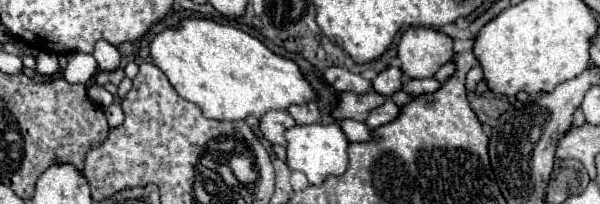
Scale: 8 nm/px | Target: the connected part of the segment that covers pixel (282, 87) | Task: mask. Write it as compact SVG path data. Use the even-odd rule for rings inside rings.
M191 18L181 22L177 28L163 30L151 42L151 56L153 64L163 70L177 94L189 102L199 104L203 114L213 120L245 120L247 116L261 118L269 110L287 110L291 104L301 106L317 98L317 92L293 60L275 54L255 36L213 20Z

